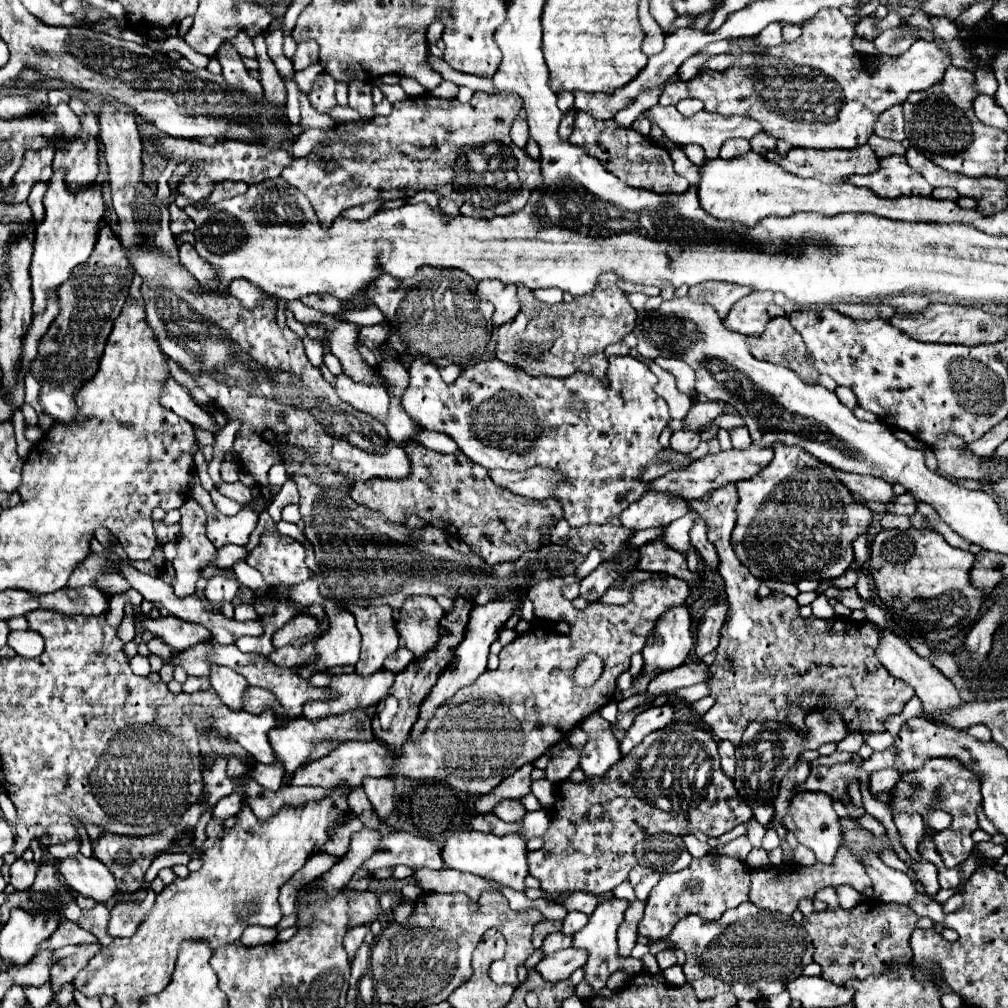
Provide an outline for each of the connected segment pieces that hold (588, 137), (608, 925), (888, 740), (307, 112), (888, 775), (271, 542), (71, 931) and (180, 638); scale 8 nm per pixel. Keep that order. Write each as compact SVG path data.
M586 112L576 114L574 132L570 136L574 146L582 146L590 156L598 158L608 172L624 180L628 186L650 190L656 194L682 194L688 188L688 180L678 176L672 168L672 158L654 158L656 146L646 136L638 134L636 130L624 130L616 126L612 120L596 120Z
M606 898L598 904L598 908L594 910L594 914L590 916L588 924L574 934L574 948L584 948L588 950L588 964L584 966L586 970L586 982L592 986L594 992L598 992L602 986L606 986L606 980L610 978L610 974L622 970L628 976L636 976L642 970L642 960L634 960L634 958L622 958L618 956L618 944L616 944L616 930L624 920L624 912L628 908L628 900L620 900L620 898Z
M886 731L882 733L866 734L864 740L868 746L874 748L874 751L884 751L894 744L894 737Z
M300 92L300 110L302 110L302 120L300 120L300 128L302 132L308 130L308 128L334 128L336 122L328 116L328 114L320 114L316 112L310 104L308 104L308 98L306 94Z
M886 768L874 772L870 780L872 780L872 792L884 792L884 790L892 790L900 780L904 780L904 774L894 768Z
M264 532L260 544L248 553L246 562L264 576L270 588L274 586L274 576L276 588L282 584L294 586L310 578L310 570L304 564L304 552L306 548L298 540L276 532Z
M64 920L60 924L60 928L56 928L56 932L48 940L44 940L44 944L40 948L42 950L56 950L56 948L62 948L68 944L82 944L82 942L96 942L96 936L82 930L76 922Z
M166 616L166 618L156 618L156 620L148 618L148 630L156 634L158 638L162 638L176 652L182 652L194 644L200 644L212 638L204 626L188 624L176 616Z

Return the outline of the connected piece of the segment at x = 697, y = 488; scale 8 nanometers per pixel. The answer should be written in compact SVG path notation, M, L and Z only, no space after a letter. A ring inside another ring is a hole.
M750 444L744 450L738 448L730 448L718 454L708 454L700 460L694 460L686 470L676 470L676 472L668 472L666 476L658 478L652 482L652 490L660 490L660 492L672 492L674 496L682 496L688 502L694 498L700 498L724 484L730 482L738 482L738 480L748 480L754 474L758 474L764 466L768 466L774 458L774 450L770 446L758 446L758 444Z

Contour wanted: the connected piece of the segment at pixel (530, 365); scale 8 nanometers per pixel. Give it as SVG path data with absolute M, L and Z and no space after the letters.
M606 273L599 276L598 286L592 292L588 292L584 296L576 296L572 302L562 302L562 304L554 304L554 306L538 302L534 296L524 298L520 314L512 322L498 328L496 356L508 364L518 364L530 376L564 378L574 372L586 372L600 380L606 380L608 358L604 356L604 348L608 344L620 342L626 334L630 334L634 330L632 320L636 322L636 318L638 318L638 312L632 308L632 304L626 300L624 292L616 284L617 276L613 273Z

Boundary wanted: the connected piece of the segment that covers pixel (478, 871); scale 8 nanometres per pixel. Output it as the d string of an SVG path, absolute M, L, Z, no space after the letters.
M454 832L446 840L444 850L442 850L442 858L448 868L496 880L518 892L526 890L526 884L524 884L524 878L528 876L526 856L528 856L526 840L516 832L500 836L500 838L494 834L480 834L480 832Z

